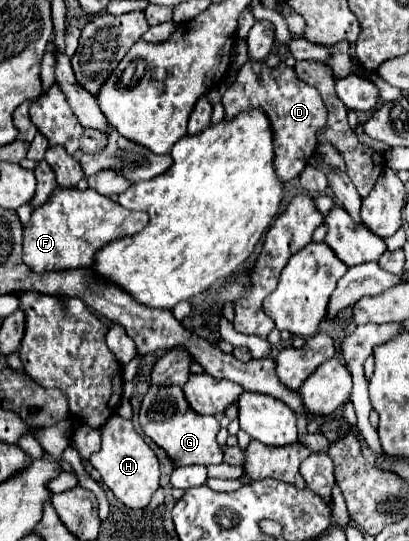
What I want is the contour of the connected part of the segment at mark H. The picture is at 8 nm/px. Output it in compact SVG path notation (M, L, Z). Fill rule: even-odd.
M113 414L107 424L101 428L103 444L101 450L95 452L89 462L101 474L103 484L127 506L127 508L145 508L159 488L159 460L155 452L145 444L145 440L135 432L131 420Z

